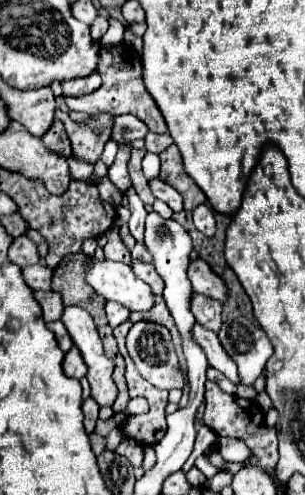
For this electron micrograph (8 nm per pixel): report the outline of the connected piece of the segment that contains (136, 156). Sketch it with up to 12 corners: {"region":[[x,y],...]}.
{"region":[[145,148],[131,150],[129,176],[133,188],[147,206],[155,202],[143,176]]}

